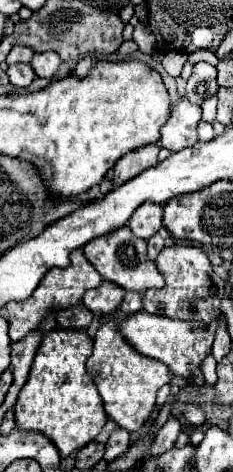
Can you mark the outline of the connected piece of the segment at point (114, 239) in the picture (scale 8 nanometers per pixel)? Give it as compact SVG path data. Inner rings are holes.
M128 225L104 235L92 239L88 245L84 245L86 259L94 265L94 269L102 275L102 279L108 279L116 285L120 285L126 291L138 291L144 293L152 287L164 287L164 279L156 269L156 263L146 257L146 241L134 237L134 233L128 229Z

